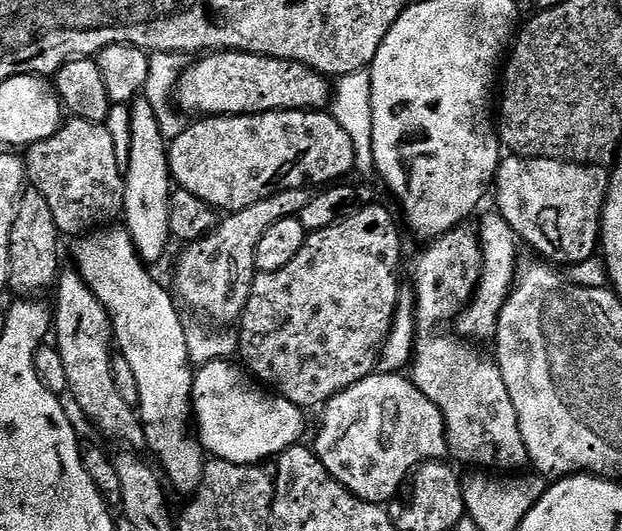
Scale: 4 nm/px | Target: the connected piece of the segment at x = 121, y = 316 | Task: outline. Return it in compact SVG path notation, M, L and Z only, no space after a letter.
M125 226L99 227L97 231L77 236L73 243L73 266L110 314L113 342L128 365L132 365L132 374L139 385L136 410L142 420L146 447L154 450L165 482L171 488L174 486L183 497L189 497L202 480L204 447L190 432L190 398L194 395L195 368L190 362L186 340L188 327L182 324L179 304L169 290L166 292L150 276L151 268L138 255Z

